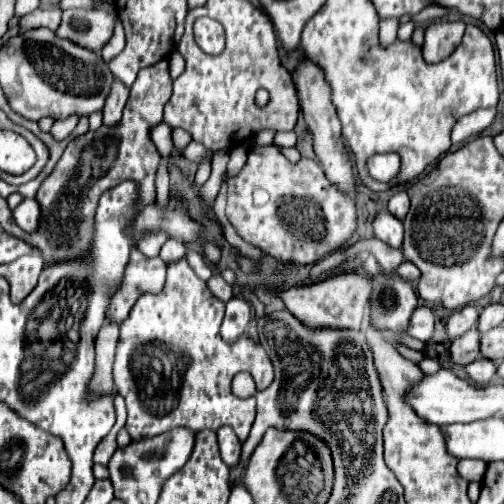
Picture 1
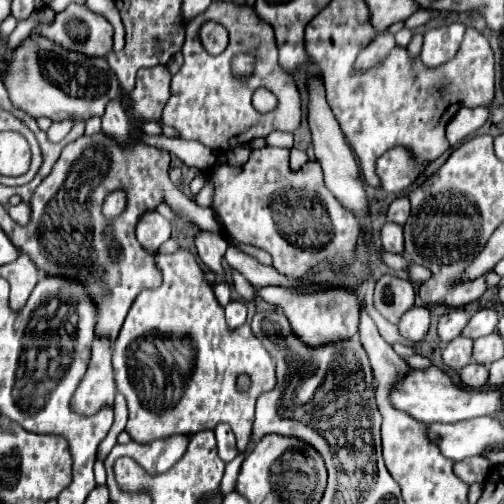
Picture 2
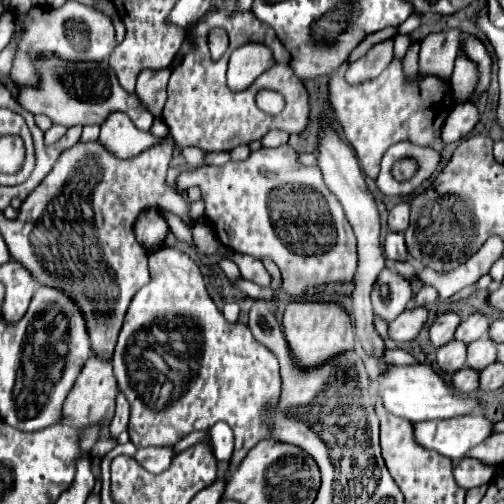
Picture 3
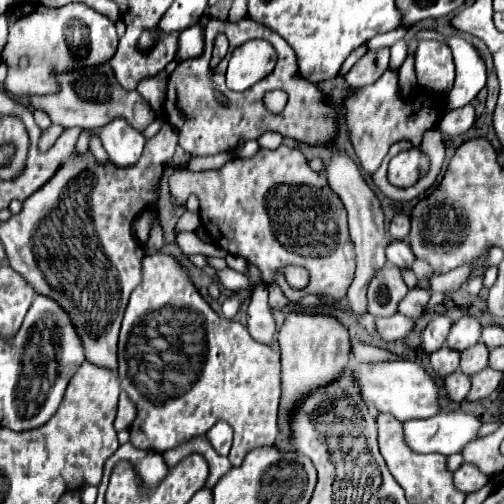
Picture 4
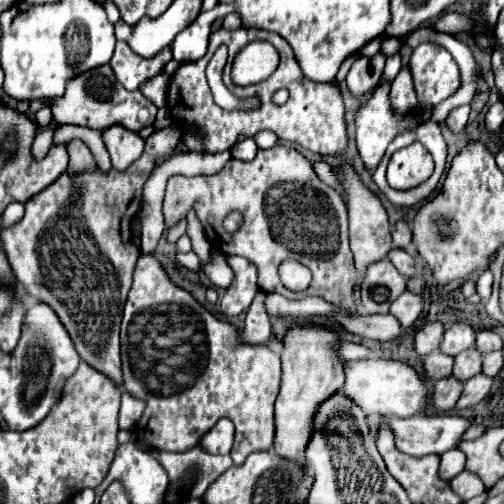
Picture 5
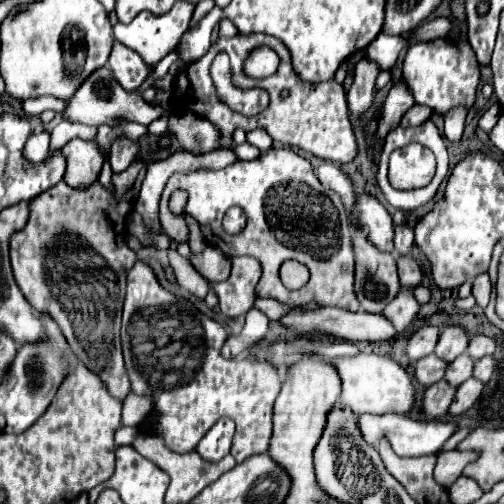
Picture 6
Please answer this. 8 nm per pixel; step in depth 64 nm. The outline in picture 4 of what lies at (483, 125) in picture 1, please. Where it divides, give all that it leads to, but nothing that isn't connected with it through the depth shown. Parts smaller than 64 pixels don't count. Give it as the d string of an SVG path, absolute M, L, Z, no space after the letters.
M468 104L464 108L458 108L458 110L448 112L440 120L438 130L442 132L444 138L454 138L454 136L462 136L472 124L474 124L474 108Z

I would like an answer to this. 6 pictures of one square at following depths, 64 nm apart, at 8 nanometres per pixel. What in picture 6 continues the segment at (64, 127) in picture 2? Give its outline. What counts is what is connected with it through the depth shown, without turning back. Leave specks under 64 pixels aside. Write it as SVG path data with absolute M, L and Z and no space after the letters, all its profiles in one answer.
M40 132L40 134L32 134L28 138L28 144L24 146L24 158L32 164L42 162L48 154L48 142L50 142L50 134L48 132Z

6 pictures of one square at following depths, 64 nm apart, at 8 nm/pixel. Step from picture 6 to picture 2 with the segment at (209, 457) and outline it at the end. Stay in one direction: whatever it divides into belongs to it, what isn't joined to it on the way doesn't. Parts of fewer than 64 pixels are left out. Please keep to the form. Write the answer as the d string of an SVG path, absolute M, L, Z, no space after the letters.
M218 424L214 428L214 434L216 434L216 448L218 448L218 456L224 460L224 462L230 462L236 458L238 450L236 450L236 438L232 434L232 430L228 428L228 424Z

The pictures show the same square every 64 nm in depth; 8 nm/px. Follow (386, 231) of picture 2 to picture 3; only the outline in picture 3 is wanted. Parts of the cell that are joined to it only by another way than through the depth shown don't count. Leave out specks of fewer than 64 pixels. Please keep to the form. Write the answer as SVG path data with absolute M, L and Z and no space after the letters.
M390 232L386 236L386 242L384 242L384 252L386 252L386 258L388 260L406 260L408 258L408 250L406 250L406 244L404 244L404 236L402 234L396 234L396 232Z

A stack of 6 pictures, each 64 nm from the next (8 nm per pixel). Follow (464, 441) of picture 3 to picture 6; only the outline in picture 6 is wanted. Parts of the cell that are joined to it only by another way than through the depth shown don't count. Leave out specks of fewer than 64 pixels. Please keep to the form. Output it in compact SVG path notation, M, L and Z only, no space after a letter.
M364 414L364 416L358 416L358 428L360 428L360 436L364 436L364 442L368 446L376 448L378 442L386 438L398 456L436 454L440 446L456 432L456 426L452 422L434 422L434 420L424 422L424 420L414 420L402 414L382 414L382 416Z

